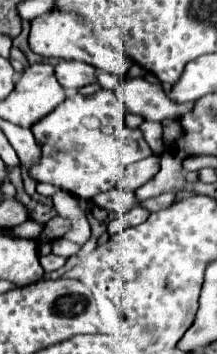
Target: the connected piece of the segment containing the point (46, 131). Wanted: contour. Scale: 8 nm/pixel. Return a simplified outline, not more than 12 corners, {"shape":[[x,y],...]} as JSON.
{"shape":[[112,90],[30,128],[30,178],[92,200],[150,154]]}

